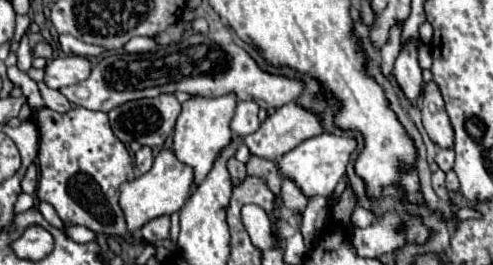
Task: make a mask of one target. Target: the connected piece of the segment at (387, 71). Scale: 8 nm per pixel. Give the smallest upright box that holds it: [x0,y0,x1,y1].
[381,27,401,77]

